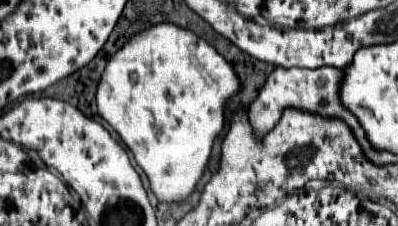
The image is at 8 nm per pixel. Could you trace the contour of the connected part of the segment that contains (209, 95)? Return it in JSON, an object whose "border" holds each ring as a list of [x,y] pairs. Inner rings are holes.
{"border":[[[155,23],[149,29],[135,33],[109,59],[97,85],[95,103],[99,117],[103,117],[131,149],[137,165],[145,171],[155,197],[167,205],[181,205],[195,191],[211,159],[213,141],[225,127],[227,101],[239,91],[241,81],[233,65],[227,63],[213,45],[191,29],[183,29],[175,23]]]}

